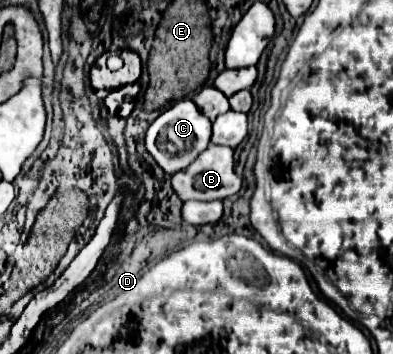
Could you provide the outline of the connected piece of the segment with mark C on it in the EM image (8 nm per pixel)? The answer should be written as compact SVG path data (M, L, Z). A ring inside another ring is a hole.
M181 100L173 108L165 110L147 130L145 148L155 158L155 162L167 172L175 174L177 170L187 168L207 146L211 140L211 120L205 118L191 100Z

